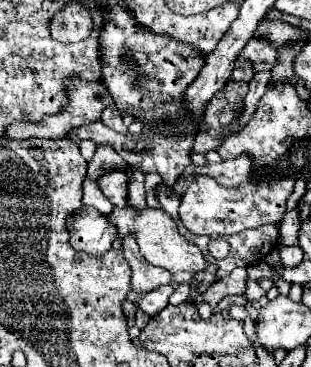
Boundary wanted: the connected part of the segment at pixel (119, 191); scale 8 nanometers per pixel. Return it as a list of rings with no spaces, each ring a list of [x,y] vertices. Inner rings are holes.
[[[117,169],[117,171],[109,171],[109,173],[101,175],[99,187],[113,205],[117,205],[117,207],[127,205],[127,175],[125,175],[125,171]]]

